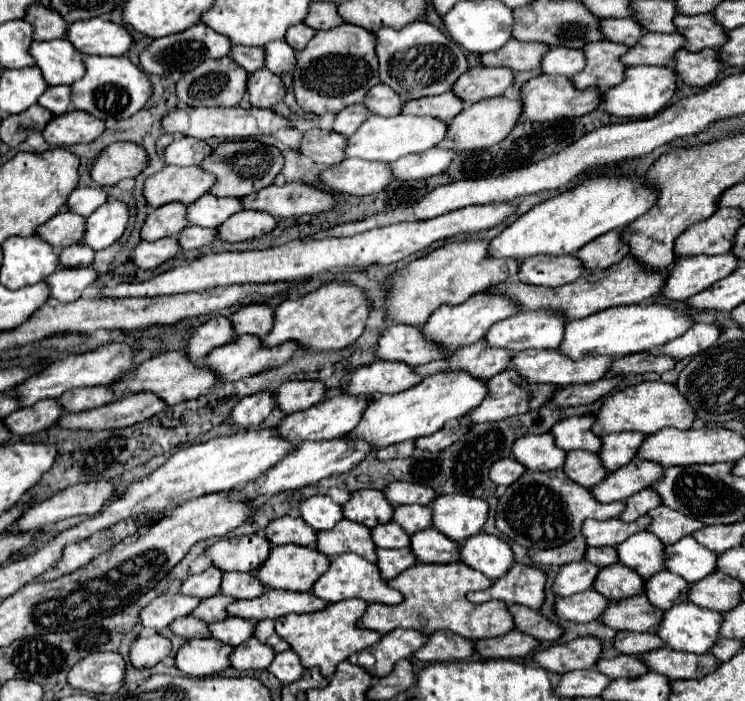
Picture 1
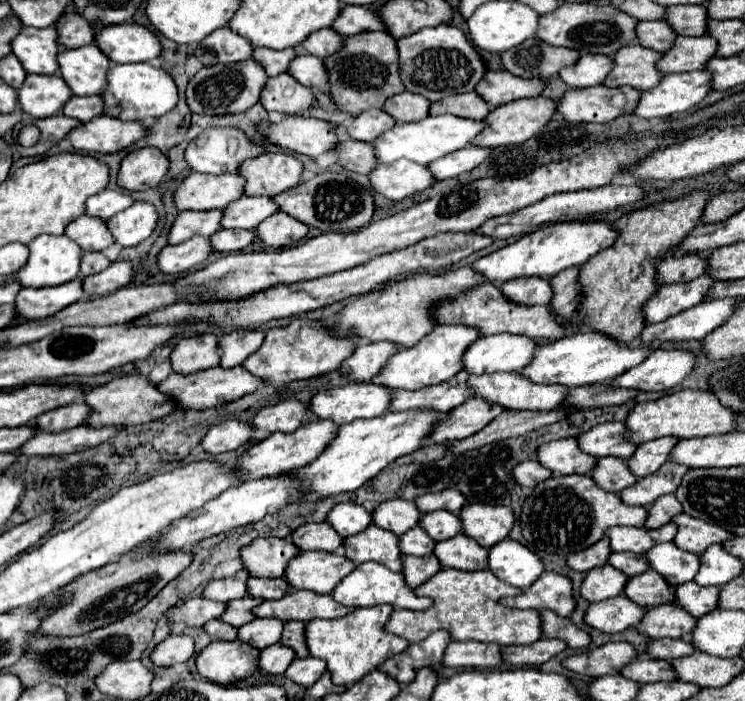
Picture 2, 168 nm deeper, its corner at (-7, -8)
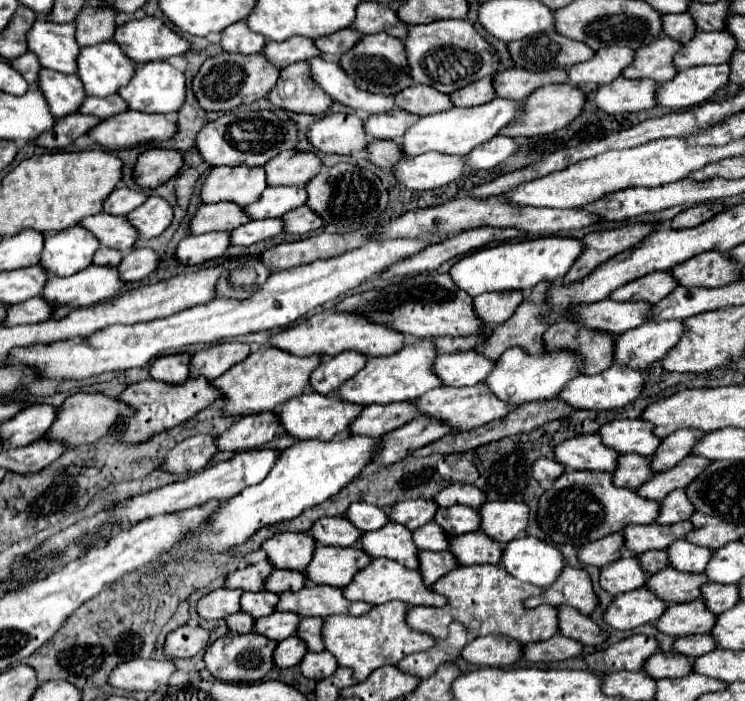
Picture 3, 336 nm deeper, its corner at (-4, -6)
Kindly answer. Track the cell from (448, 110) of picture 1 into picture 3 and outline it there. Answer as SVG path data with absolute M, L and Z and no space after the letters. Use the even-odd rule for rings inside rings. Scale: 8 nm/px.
M492 76L482 78L480 82L472 82L464 90L456 90L454 94L450 94L454 106L480 106L490 102L494 96L496 92L492 86Z

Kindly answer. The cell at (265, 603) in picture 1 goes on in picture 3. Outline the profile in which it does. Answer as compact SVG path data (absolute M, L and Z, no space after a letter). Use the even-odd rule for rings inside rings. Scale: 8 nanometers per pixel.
M306 586L298 592L280 594L278 610L296 612L300 616L332 616L332 614L348 614L362 616L372 610L368 602L350 602L344 598L342 588L334 586Z

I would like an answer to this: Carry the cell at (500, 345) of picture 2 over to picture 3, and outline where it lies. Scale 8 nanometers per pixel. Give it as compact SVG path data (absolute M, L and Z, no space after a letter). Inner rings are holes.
M468 350L468 354L442 354L434 360L432 370L440 378L442 386L474 386L484 380L484 374L488 374L492 366L492 360L480 358L474 350Z

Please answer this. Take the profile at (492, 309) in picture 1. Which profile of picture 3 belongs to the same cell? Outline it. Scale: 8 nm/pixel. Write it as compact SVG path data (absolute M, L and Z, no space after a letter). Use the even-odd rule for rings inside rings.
M412 340L408 342L408 346L404 346L400 352L388 358L368 358L366 366L354 378L350 378L338 388L336 398L358 406L392 404L392 402L406 402L418 398L420 394L440 386L440 382L436 382L436 376L432 374L430 368L434 358L436 354L432 354L432 346L428 346L428 340Z

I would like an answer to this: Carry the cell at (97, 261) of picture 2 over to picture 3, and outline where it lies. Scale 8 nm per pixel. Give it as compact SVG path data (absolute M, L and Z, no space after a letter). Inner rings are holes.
M102 246L94 256L94 264L102 264L102 266L118 266L120 262L122 262L122 252L106 246Z

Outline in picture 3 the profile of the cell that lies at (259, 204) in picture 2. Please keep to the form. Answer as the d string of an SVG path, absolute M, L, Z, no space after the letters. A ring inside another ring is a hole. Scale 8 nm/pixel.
M268 186L260 202L252 202L252 206L244 206L244 210L252 214L252 220L276 218L304 206L306 200L308 192L304 186Z

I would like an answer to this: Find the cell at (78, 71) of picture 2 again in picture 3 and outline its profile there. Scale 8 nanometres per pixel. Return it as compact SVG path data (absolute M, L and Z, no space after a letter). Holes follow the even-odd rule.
M114 40L82 48L78 56L78 76L88 96L106 98L116 94L130 82L134 70L136 62L132 62Z

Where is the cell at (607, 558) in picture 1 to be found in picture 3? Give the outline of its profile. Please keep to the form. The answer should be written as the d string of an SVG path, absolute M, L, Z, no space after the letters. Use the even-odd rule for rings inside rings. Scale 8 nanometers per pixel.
M650 550L648 554L640 554L638 558L644 564L644 570L648 574L656 574L656 572L660 572L660 570L664 570L664 568L670 566L666 550Z

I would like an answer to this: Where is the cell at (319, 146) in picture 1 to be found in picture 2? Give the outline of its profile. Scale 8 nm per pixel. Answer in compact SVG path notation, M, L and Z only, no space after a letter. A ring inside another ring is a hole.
M345 140L339 142L333 152L337 154L337 164L345 170L357 172L357 174L369 174L375 166L375 156L371 156L371 144L369 142L357 142L357 140Z

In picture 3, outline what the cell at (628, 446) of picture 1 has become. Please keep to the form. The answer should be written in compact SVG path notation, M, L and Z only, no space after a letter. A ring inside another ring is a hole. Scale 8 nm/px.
M678 430L662 440L660 450L652 456L652 468L656 472L666 472L674 468L682 458L692 454L692 448L706 436L702 430Z

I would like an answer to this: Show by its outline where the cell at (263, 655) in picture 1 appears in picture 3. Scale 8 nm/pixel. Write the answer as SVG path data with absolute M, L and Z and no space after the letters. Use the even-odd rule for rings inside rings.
M290 636L288 640L282 640L278 644L276 654L274 654L274 662L280 668L292 668L292 666L296 666L296 664L302 662L302 658L304 658L306 652L308 652L306 644L298 636Z

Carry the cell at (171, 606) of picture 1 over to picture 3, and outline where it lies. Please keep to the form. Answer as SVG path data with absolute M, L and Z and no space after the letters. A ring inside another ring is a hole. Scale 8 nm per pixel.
M228 588L214 590L198 602L198 614L202 618L226 618L230 614L236 614L240 612L242 594L244 590L228 590Z

